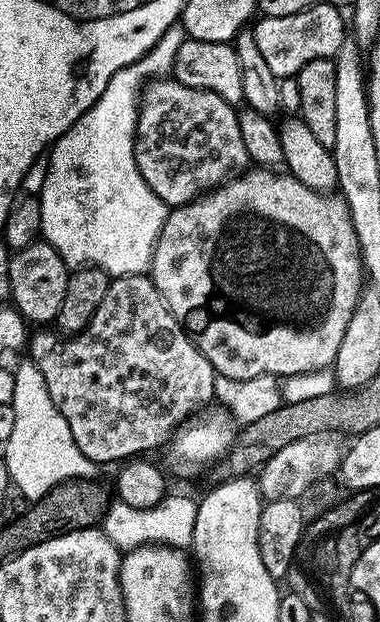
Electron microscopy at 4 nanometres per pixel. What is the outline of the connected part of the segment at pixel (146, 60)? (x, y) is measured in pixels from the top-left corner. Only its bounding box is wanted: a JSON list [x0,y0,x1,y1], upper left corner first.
[38,26,187,278]

